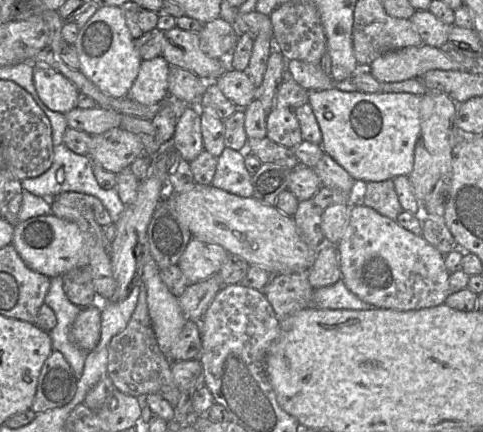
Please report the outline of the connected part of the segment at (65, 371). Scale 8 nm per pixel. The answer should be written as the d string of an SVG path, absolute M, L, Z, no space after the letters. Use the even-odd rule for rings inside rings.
M54 350L42 366L31 410L42 413L65 406L74 397L77 384L65 357Z

